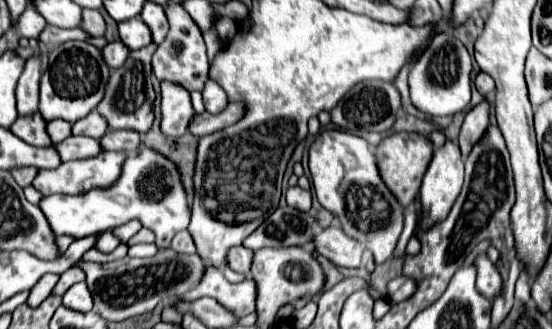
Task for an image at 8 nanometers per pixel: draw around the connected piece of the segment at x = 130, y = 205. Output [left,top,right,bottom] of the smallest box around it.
[38,147,190,247]

